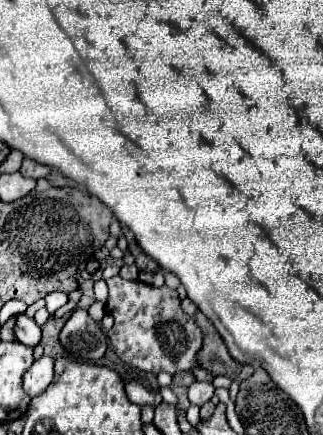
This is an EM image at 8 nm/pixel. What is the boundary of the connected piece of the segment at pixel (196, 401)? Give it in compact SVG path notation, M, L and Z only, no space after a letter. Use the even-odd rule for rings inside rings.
M192 382L188 388L188 398L190 404L194 406L204 406L206 402L210 402L210 398L214 396L214 386L212 382Z

